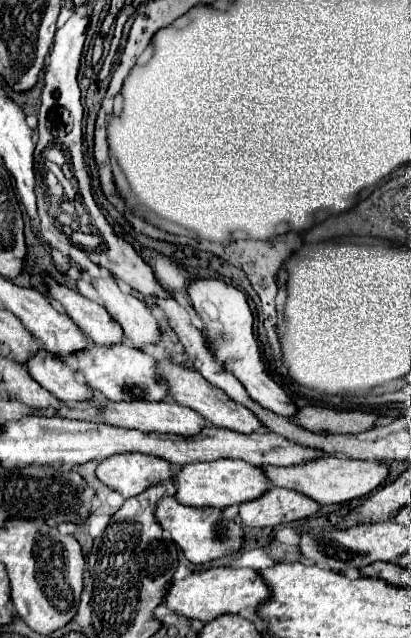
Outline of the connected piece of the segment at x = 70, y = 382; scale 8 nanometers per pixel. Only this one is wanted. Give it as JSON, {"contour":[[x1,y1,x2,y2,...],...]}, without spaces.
{"contour":[[40,347,32,357,30,363,26,363,28,373,54,397,62,401,84,401,92,397,92,389,88,385,82,385,76,381,72,359,62,361,54,357,50,351]]}

